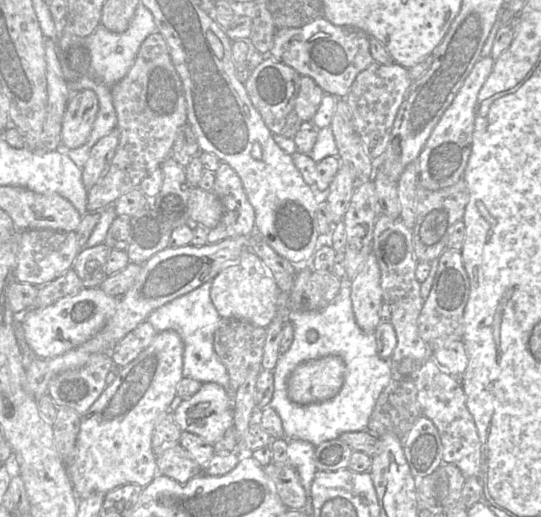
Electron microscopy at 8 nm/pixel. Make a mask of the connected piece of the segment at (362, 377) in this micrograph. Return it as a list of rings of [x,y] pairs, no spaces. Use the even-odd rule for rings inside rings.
[[[310,263],[296,265],[297,273],[289,292],[289,321],[293,325],[294,337],[289,350],[280,354],[276,366],[272,370],[274,377],[274,392],[269,403],[282,420],[284,438],[299,439],[313,444],[337,439],[345,432],[367,430],[369,418],[376,401],[385,387],[395,376],[395,367],[390,360],[381,358],[377,351],[374,333],[365,333],[355,320],[350,282],[341,278],[341,287],[330,304],[321,310],[310,311],[304,307],[305,286],[313,269]],[[315,330],[318,338],[310,343],[307,332]],[[326,356],[338,356],[345,363],[344,382],[340,391],[331,399],[300,405],[292,402],[287,395],[287,381],[293,370],[303,362],[317,360]]]

